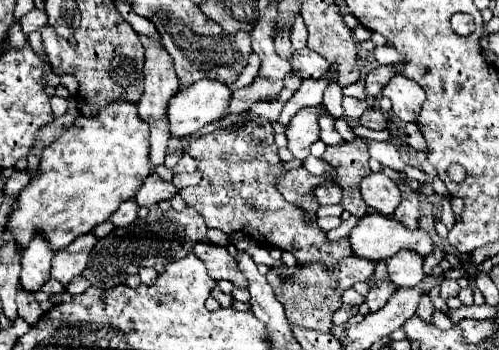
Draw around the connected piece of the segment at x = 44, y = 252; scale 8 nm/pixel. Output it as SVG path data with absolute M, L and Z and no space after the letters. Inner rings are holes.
M36 231L32 241L22 249L22 273L20 273L20 285L36 293L48 279L50 279L50 261L54 257L54 251L48 245L48 239Z

